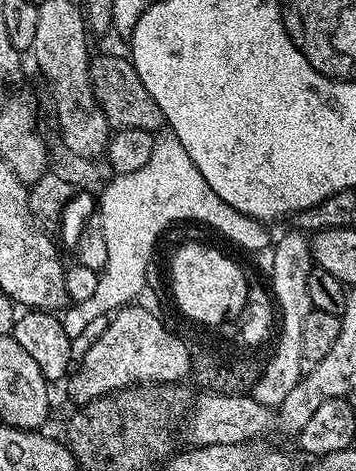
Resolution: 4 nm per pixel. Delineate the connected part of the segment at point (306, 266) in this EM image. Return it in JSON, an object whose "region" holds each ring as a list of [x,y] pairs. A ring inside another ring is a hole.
{"region":[[[292,231],[274,240],[271,245],[271,283],[269,282],[274,302],[279,310],[279,330],[273,351],[273,358],[264,362],[264,369],[254,383],[251,396],[259,403],[270,407],[279,407],[288,392],[295,387],[303,375],[305,367],[302,359],[303,324],[313,309],[307,288],[307,275],[315,268],[313,247],[310,238],[304,232]]]}

